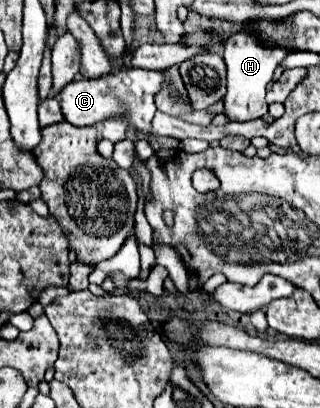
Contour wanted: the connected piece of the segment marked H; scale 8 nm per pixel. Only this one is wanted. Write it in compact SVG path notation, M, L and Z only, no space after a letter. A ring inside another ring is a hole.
M240 29L224 41L224 61L228 67L228 93L224 97L226 117L230 121L248 121L260 119L268 113L266 103L266 85L272 81L274 69L284 61L290 51L282 45L262 43L252 29Z

